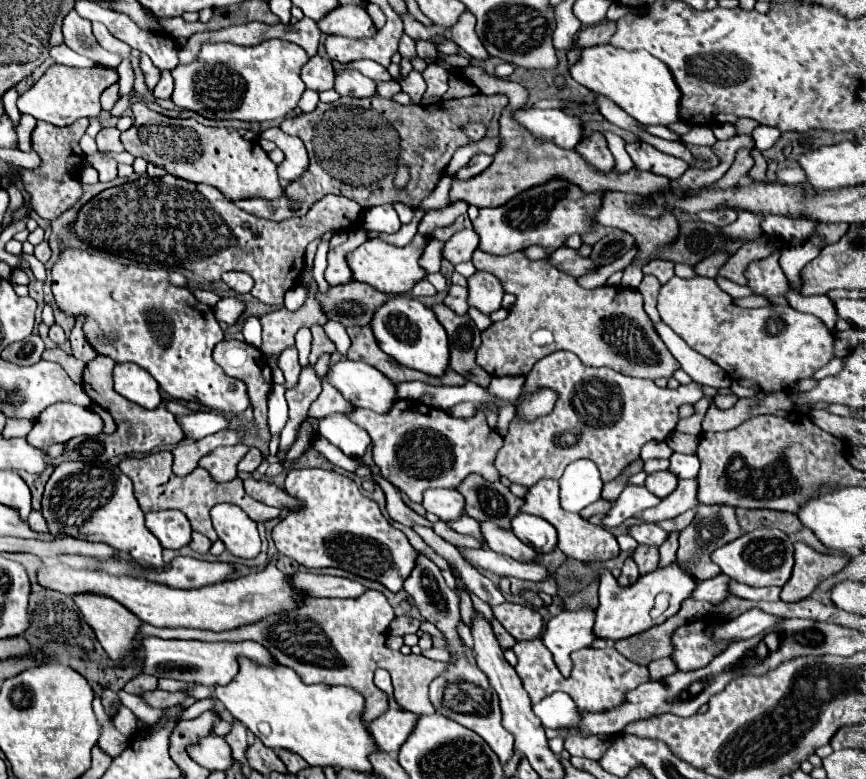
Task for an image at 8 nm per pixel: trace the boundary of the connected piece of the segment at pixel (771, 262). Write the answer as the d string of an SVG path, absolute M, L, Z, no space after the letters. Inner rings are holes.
M776 248L770 256L762 260L754 260L746 268L746 278L748 278L748 288L754 294L774 298L774 296L786 296L788 292L788 278L784 270L778 264L780 260L780 248Z

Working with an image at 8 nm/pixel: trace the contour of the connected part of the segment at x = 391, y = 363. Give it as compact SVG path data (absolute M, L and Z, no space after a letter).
M362 326L362 328L348 328L348 336L352 340L352 346L348 350L348 358L350 360L362 360L370 366L374 366L376 370L380 370L384 376L388 376L394 384L406 382L406 380L420 380L426 384L434 384L434 386L442 386L442 384L450 384L450 386L462 386L466 380L456 374L454 370L448 370L442 378L432 378L426 376L424 372L406 368L402 364L398 364L394 358L386 356L376 340L374 340L374 332L370 326Z

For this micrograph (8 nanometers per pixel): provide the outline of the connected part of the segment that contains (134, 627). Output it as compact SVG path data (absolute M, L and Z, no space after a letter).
M86 592L86 594L74 594L72 600L78 604L82 618L86 620L86 624L90 624L90 628L94 628L94 634L100 642L100 646L106 650L106 654L114 660L118 658L128 658L132 654L134 648L134 636L138 632L140 620L138 616L134 616L126 606L118 604L116 600L110 600L108 596L98 596L94 592Z

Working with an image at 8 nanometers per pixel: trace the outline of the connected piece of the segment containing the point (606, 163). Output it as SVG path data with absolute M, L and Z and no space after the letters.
M592 132L590 136L584 136L576 148L574 148L578 154L582 154L582 158L592 166L596 168L598 172L612 172L616 160L614 156L610 154L608 150L608 144L606 144L606 138L602 132Z

